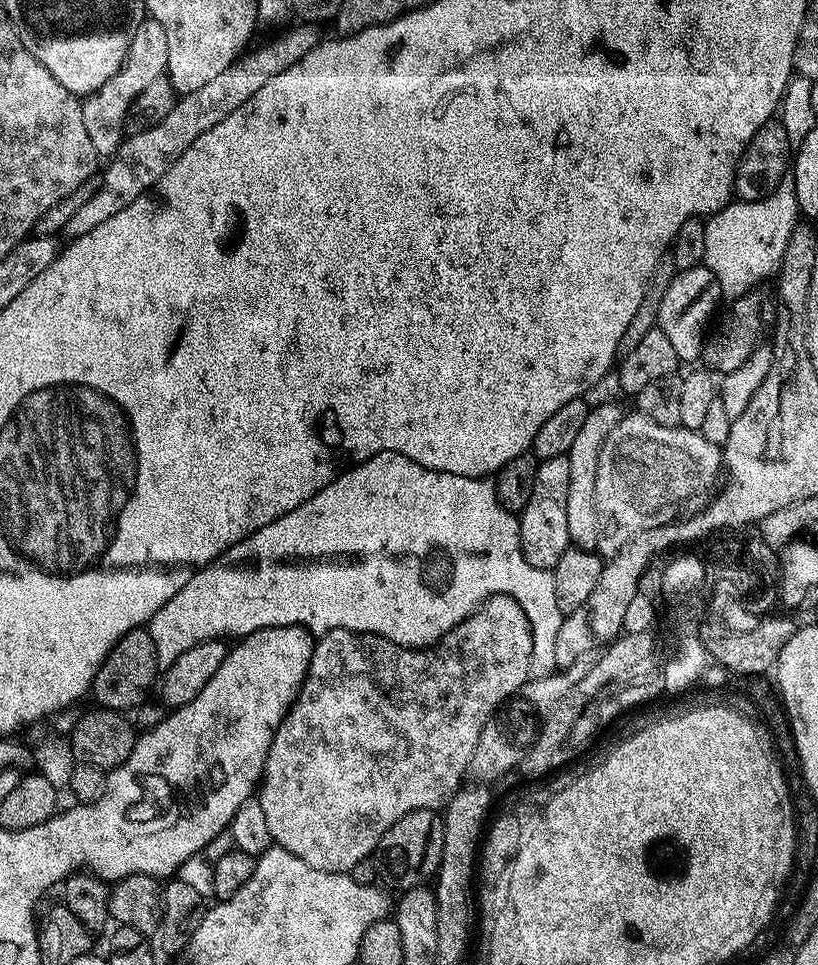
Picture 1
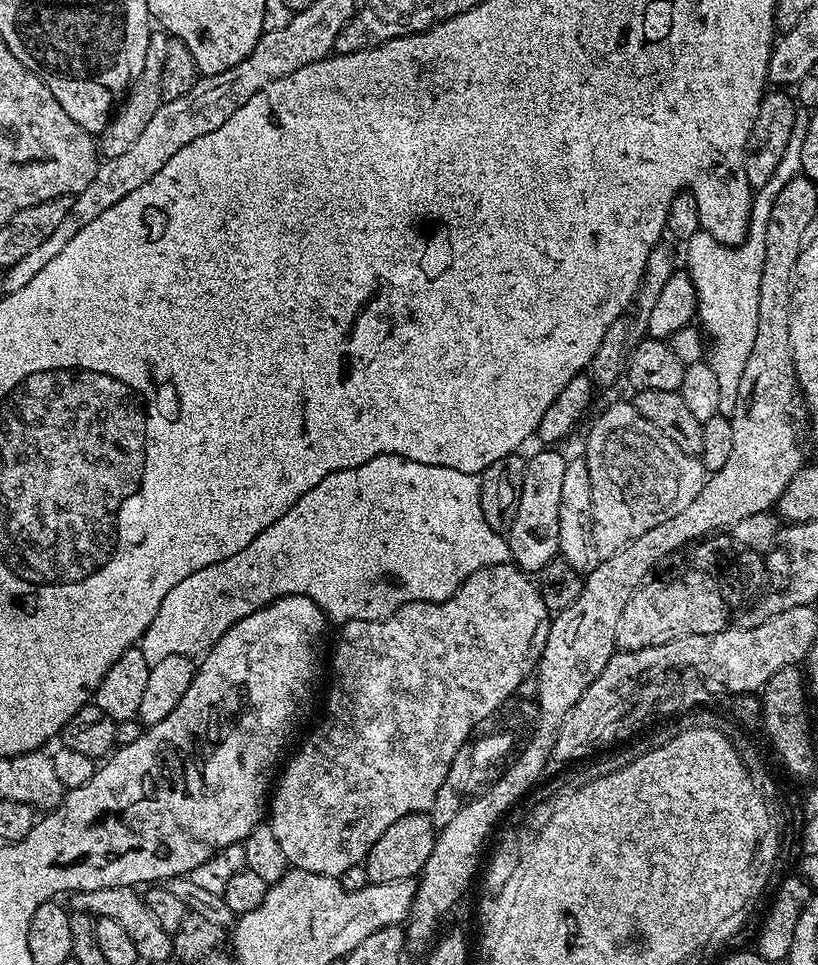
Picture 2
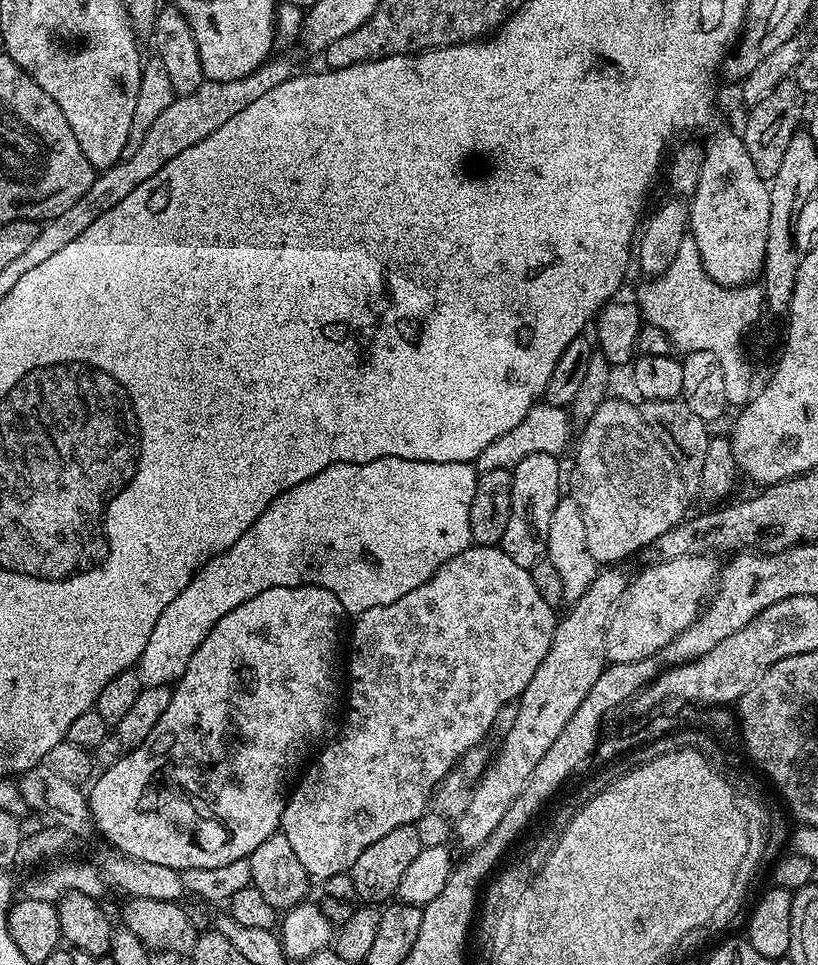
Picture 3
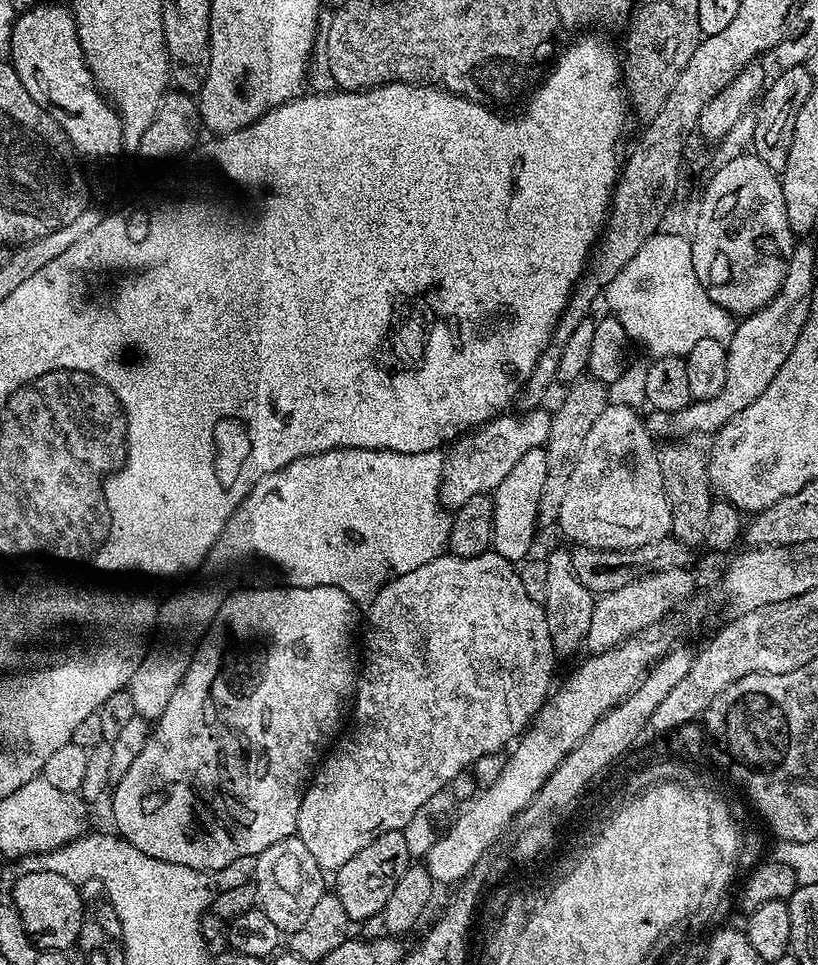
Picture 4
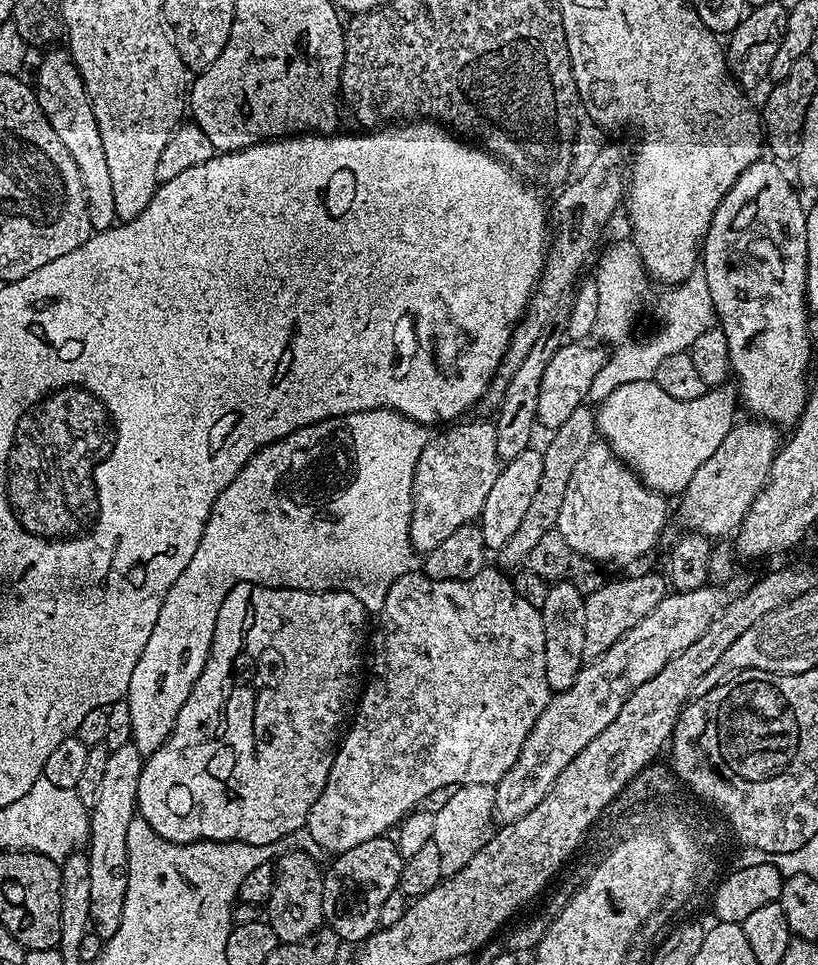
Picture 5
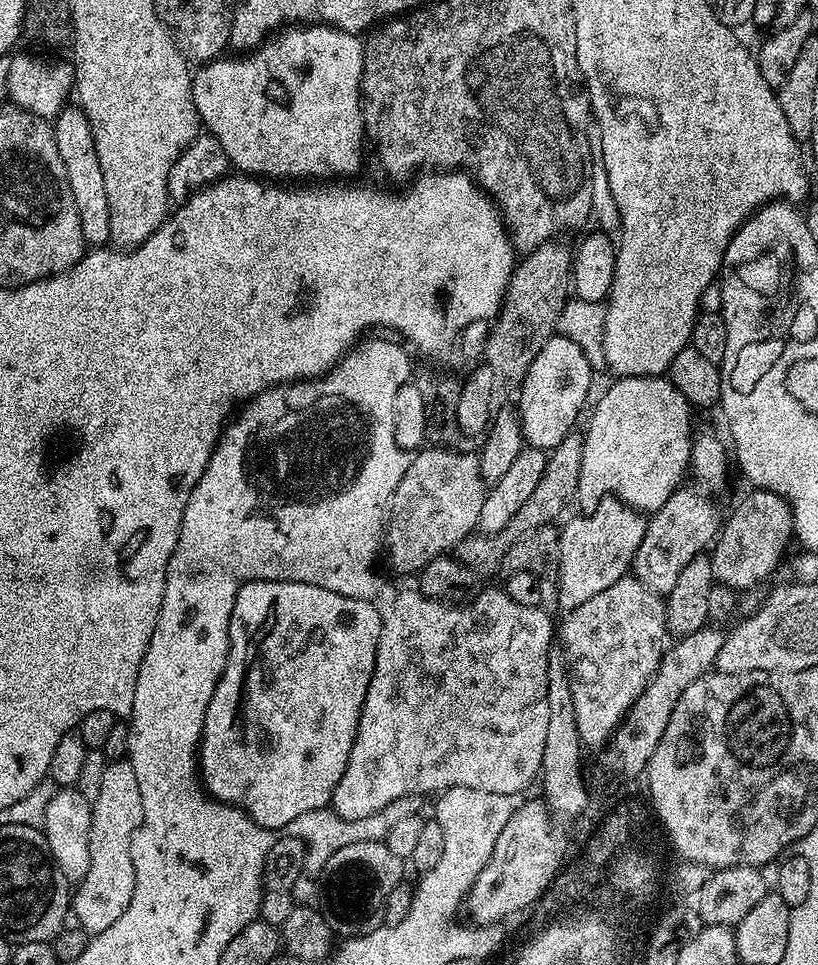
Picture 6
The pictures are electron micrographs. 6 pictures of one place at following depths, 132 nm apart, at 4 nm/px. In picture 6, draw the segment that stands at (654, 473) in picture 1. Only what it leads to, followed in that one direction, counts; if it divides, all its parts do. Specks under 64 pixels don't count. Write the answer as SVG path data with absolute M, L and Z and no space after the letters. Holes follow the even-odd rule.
M606 496L598 502L598 506L591 509L584 516L576 516L565 528L559 529L560 533L560 570L558 579L560 585L556 588L556 600L564 607L565 613L572 612L582 602L594 598L594 594L602 594L609 586L614 586L624 576L629 575L632 567L632 560L636 557L638 546L644 537L644 531L648 525L648 520L635 508L617 500L615 496Z

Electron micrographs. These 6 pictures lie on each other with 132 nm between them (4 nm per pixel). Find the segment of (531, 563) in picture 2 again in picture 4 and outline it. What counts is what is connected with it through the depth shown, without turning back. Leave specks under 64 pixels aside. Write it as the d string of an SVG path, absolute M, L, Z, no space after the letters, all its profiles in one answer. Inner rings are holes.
M531 448L522 454L522 459L510 469L510 474L502 478L495 492L491 493L494 502L494 538L491 551L513 562L529 559L532 543L538 533L538 506L542 502L542 490L546 483L546 454L543 448Z

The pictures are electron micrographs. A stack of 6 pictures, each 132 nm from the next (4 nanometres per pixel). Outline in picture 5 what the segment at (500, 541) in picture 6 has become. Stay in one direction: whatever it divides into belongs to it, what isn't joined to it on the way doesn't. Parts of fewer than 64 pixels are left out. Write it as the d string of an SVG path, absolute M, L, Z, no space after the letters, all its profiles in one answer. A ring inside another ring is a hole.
M581 406L562 422L551 433L548 445L543 445L542 451L542 479L538 481L538 490L534 494L534 502L530 502L530 510L526 510L526 515L522 517L522 523L518 525L518 530L506 541L506 546L502 546L495 553L494 560L501 569L516 570L527 561L529 554L534 551L534 546L545 534L550 534L555 529L558 522L558 514L562 514L562 502L566 498L566 485L574 475L574 466L586 454L586 450L597 439L596 413L591 407Z

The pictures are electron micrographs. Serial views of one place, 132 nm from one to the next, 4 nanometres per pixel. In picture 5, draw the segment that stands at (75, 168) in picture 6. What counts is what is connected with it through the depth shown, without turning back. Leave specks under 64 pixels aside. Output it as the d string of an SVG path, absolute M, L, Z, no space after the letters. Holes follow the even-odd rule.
M48 50L41 55L45 56L40 60L40 69L36 72L36 80L34 79L38 106L42 106L42 114L46 114L50 126L54 126L58 142L70 150L70 158L74 158L74 166L78 166L78 174L82 178L90 226L93 232L101 232L117 223L114 182L110 178L110 169L106 166L106 154L102 151L102 134L98 134L96 115L72 57L64 50L52 51L56 50Z

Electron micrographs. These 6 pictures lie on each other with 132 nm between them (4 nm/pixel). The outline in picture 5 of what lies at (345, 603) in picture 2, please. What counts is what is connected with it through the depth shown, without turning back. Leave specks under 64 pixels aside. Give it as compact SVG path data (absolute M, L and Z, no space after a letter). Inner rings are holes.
M375 408L369 412L355 412L354 414L346 414L345 416L331 416L329 420L319 420L316 424L307 424L304 428L294 430L290 434L286 434L281 440L276 440L273 444L262 446L252 457L246 462L232 482L226 486L218 498L212 504L212 509L208 514L208 521L202 530L202 536L198 542L198 546L194 550L194 556L190 558L190 564L186 566L186 570L182 570L182 574L178 574L178 578L174 582L174 586L170 586L170 590L166 594L166 602L162 602L162 610L158 610L158 622L154 622L154 630L150 630L150 642L146 642L146 650L142 650L142 658L138 658L138 666L134 666L134 675L130 678L130 686L128 687L128 695L126 697L130 706L130 722L132 723L132 743L138 746L138 750L144 757L149 757L153 752L157 752L164 743L167 742L169 736L174 730L174 722L178 718L178 710L182 710L182 706L186 702L186 698L190 698L190 690L194 686L194 682L198 682L198 674L202 674L202 666L206 666L206 658L210 654L210 646L214 638L214 626L218 622L218 610L222 610L222 602L226 598L226 594L230 594L230 590L234 590L236 584L262 584L265 588L293 588L294 590L310 590L311 592L349 592L354 594L354 598L358 598L358 602L362 602L362 606L369 614L379 614L382 606L386 602L386 594L390 590L390 586L394 586L394 582L398 582L398 578L402 578L407 572L417 571L421 567L422 560L414 551L410 540L410 518L412 517L412 487L414 486L414 470L418 466L418 458L422 454L422 450L427 446L430 439L430 432L427 427L418 422L414 422L410 418L406 418L401 412L394 412L391 408Z

